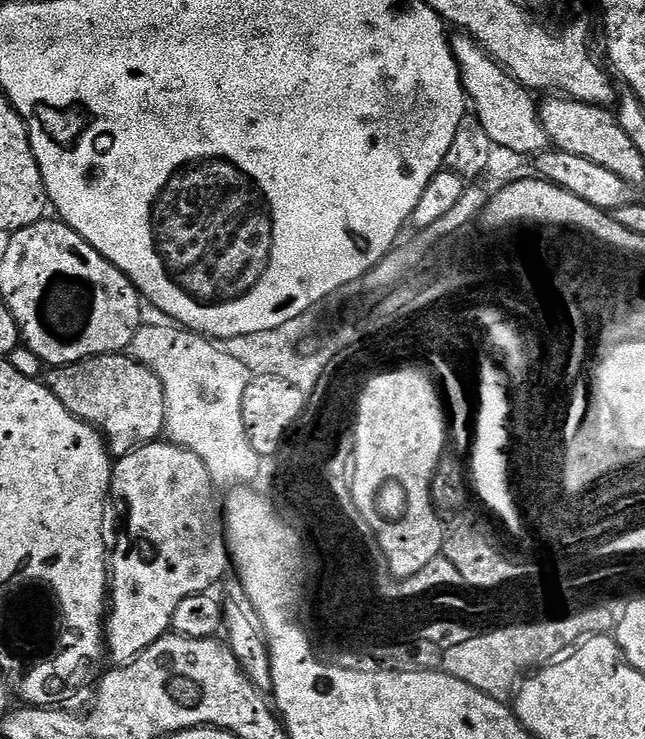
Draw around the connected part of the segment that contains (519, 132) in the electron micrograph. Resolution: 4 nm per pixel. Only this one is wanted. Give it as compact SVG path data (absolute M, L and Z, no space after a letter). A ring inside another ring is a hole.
M456 34L450 40L456 65L460 67L460 80L467 99L474 107L474 115L490 134L497 149L505 148L513 157L528 155L535 158L549 151L548 135L540 121L537 101L533 93L520 85L497 60L492 59L476 41L467 34Z

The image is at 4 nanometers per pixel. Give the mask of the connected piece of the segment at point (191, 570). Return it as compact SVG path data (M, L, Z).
M155 442L142 445L115 461L111 499L124 504L124 533L110 552L110 607L106 613L106 648L113 665L129 664L158 638L169 635L174 610L182 598L207 593L230 572L228 537L221 505L212 493L214 481L202 458L177 444Z

